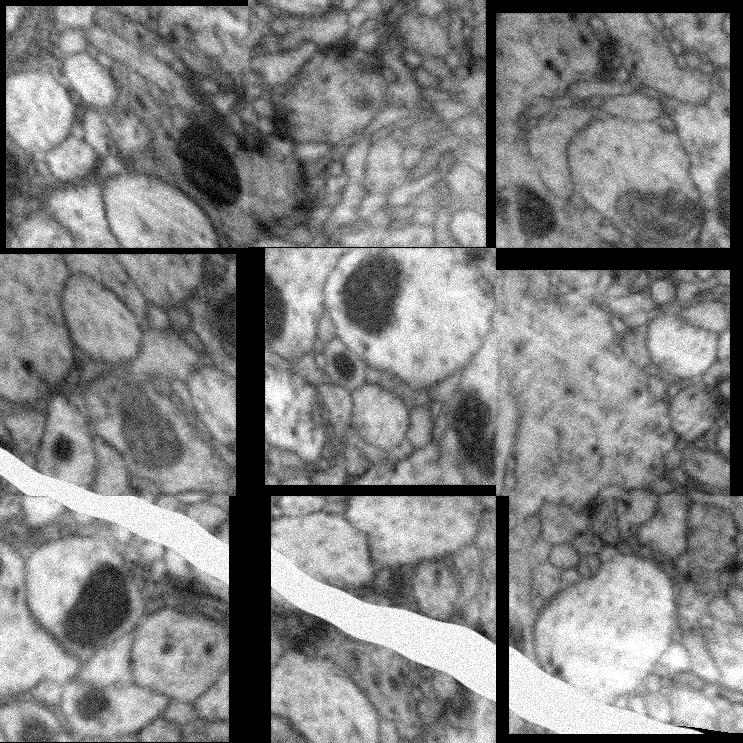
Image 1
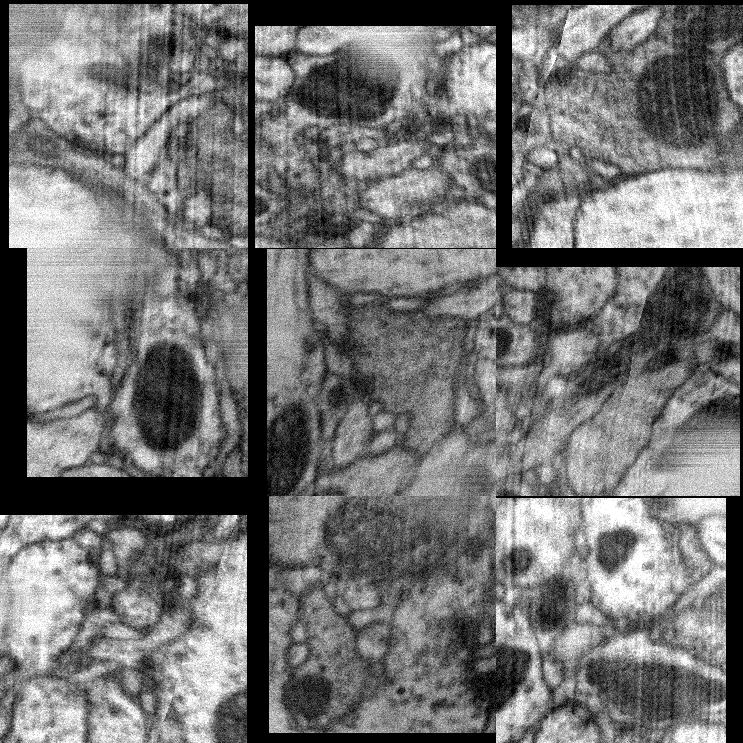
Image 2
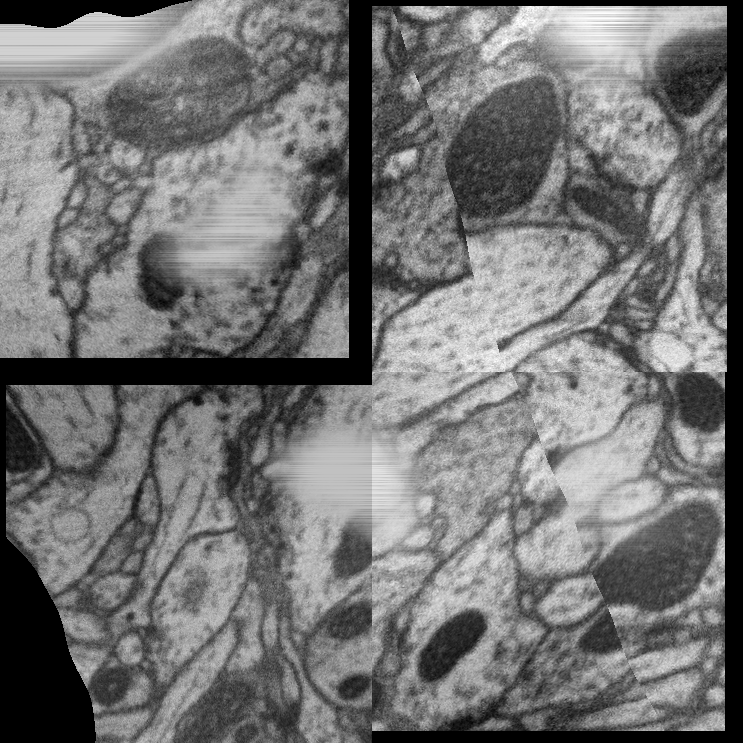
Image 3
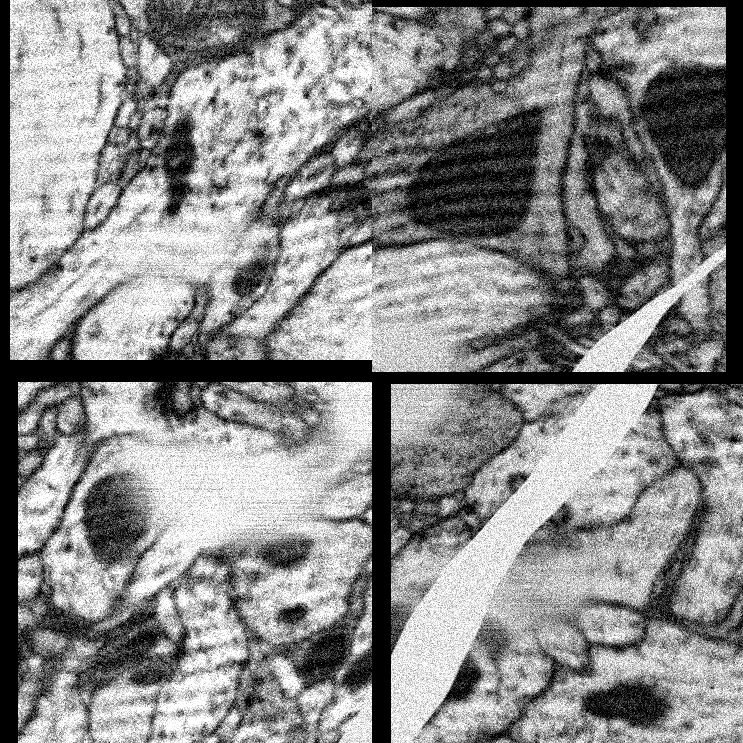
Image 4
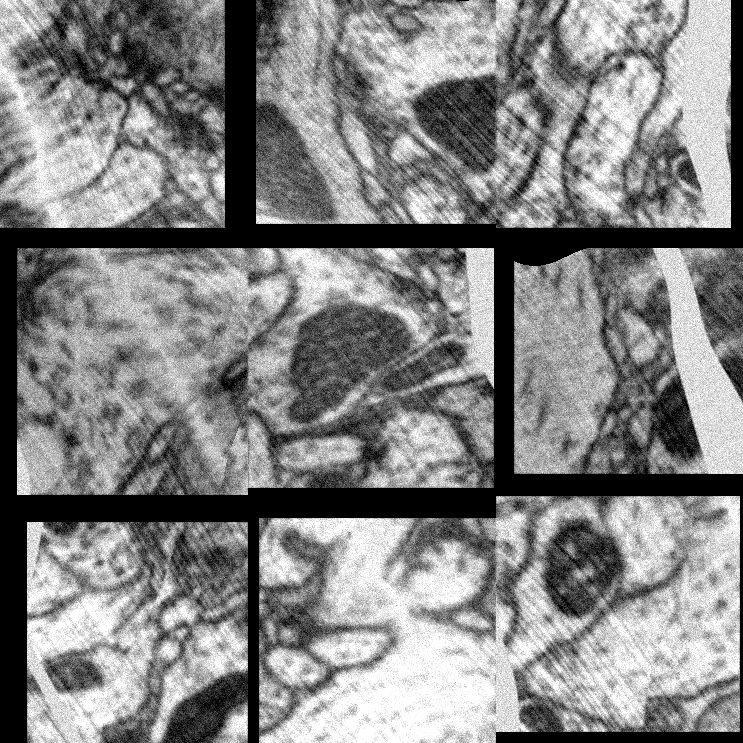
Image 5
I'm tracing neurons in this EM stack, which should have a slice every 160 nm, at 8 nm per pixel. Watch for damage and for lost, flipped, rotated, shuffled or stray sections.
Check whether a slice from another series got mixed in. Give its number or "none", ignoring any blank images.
1

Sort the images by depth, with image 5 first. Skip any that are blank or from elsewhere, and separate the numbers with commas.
5, 4, 3, 2

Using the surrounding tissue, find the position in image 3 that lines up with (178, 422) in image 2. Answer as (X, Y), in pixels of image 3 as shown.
(714, 419)

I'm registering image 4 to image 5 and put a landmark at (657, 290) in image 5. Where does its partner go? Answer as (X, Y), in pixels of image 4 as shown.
(166, 0)

